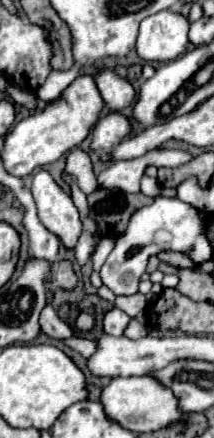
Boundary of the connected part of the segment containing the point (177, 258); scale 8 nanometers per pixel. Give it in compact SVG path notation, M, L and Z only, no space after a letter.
M161 252L161 254L157 254L157 258L175 268L195 268L195 262L183 252Z

